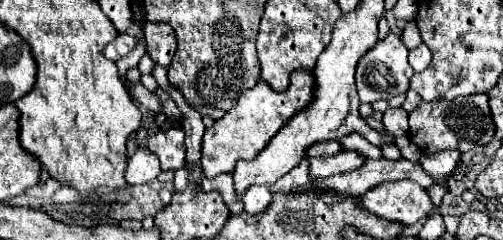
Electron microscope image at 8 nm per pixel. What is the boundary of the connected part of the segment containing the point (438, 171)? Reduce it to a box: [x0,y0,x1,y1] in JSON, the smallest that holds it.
[420,151,462,183]

